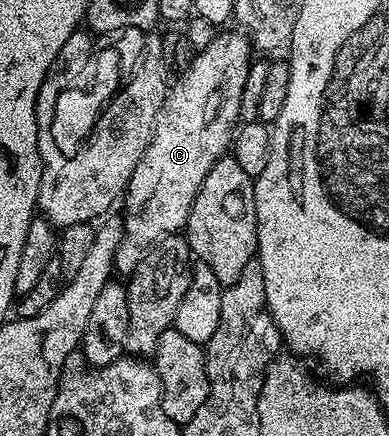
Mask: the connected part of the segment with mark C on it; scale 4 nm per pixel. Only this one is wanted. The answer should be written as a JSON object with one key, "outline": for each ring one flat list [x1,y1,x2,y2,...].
{"outline":[[222,31,211,42,211,46,207,46,207,50,196,53,188,70,178,75,165,93,165,101,153,123,153,137,149,140,139,166,135,166,129,179,128,189,123,196,125,238,117,251,115,268,118,273,133,273,137,269,137,264,145,257,146,250,152,248,165,236,180,233,184,229,185,221,191,214,191,206,211,166,215,166,215,162,230,151,231,137,239,120,243,82,247,82,247,70,255,56,248,35,244,31,236,31]]}

